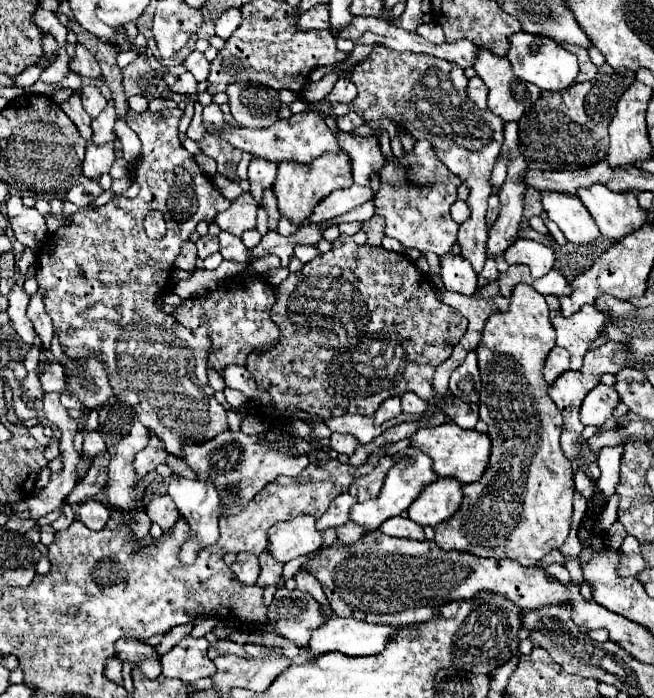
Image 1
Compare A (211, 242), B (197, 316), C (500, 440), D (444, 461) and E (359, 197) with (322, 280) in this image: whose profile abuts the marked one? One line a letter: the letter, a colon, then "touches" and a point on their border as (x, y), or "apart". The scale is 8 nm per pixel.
A: apart
B: touches (272, 322)
C: touches (478, 410)
D: touches (460, 425)
E: apart

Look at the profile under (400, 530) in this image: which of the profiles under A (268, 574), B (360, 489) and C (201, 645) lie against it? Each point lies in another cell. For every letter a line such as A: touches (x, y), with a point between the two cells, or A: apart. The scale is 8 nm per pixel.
A: apart
B: apart
C: apart

